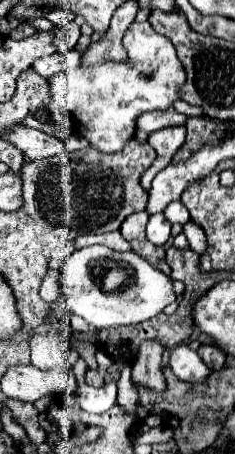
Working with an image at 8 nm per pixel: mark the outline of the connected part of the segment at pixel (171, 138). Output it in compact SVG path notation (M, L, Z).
M166 127L166 129L160 129L160 131L150 133L148 143L156 149L158 157L156 157L154 163L144 171L144 175L142 175L142 179L140 179L140 183L142 183L142 187L144 187L146 191L150 189L154 175L156 175L158 171L162 171L164 167L170 165L174 153L182 147L184 139L186 139L186 127Z

